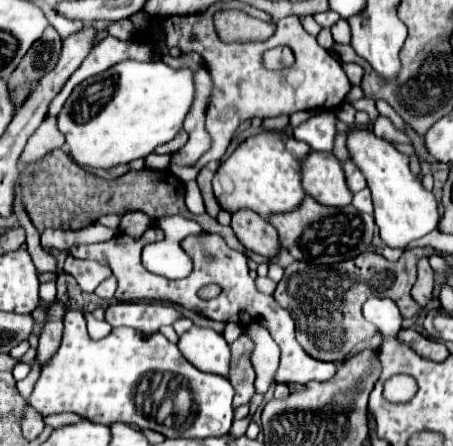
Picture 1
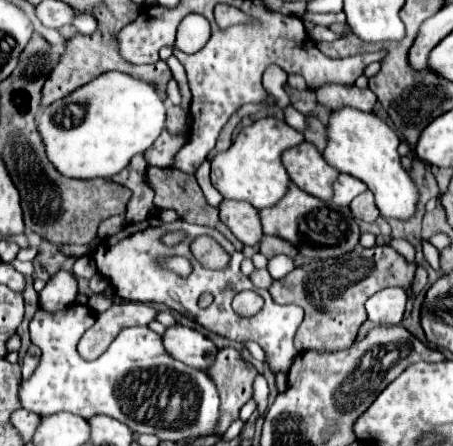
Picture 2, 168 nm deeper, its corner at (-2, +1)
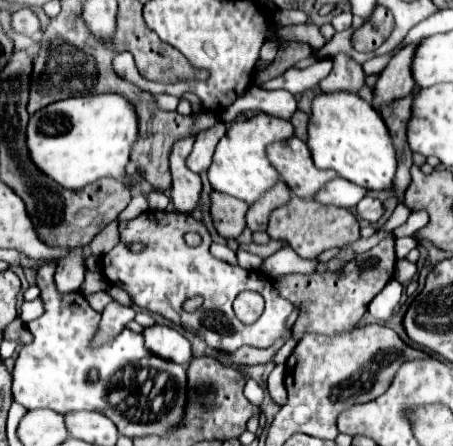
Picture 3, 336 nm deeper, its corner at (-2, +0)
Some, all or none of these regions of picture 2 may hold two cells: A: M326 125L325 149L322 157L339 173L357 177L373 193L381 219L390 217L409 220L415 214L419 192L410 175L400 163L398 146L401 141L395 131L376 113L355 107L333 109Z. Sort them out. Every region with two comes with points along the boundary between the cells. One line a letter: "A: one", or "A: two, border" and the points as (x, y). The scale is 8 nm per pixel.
A: one

